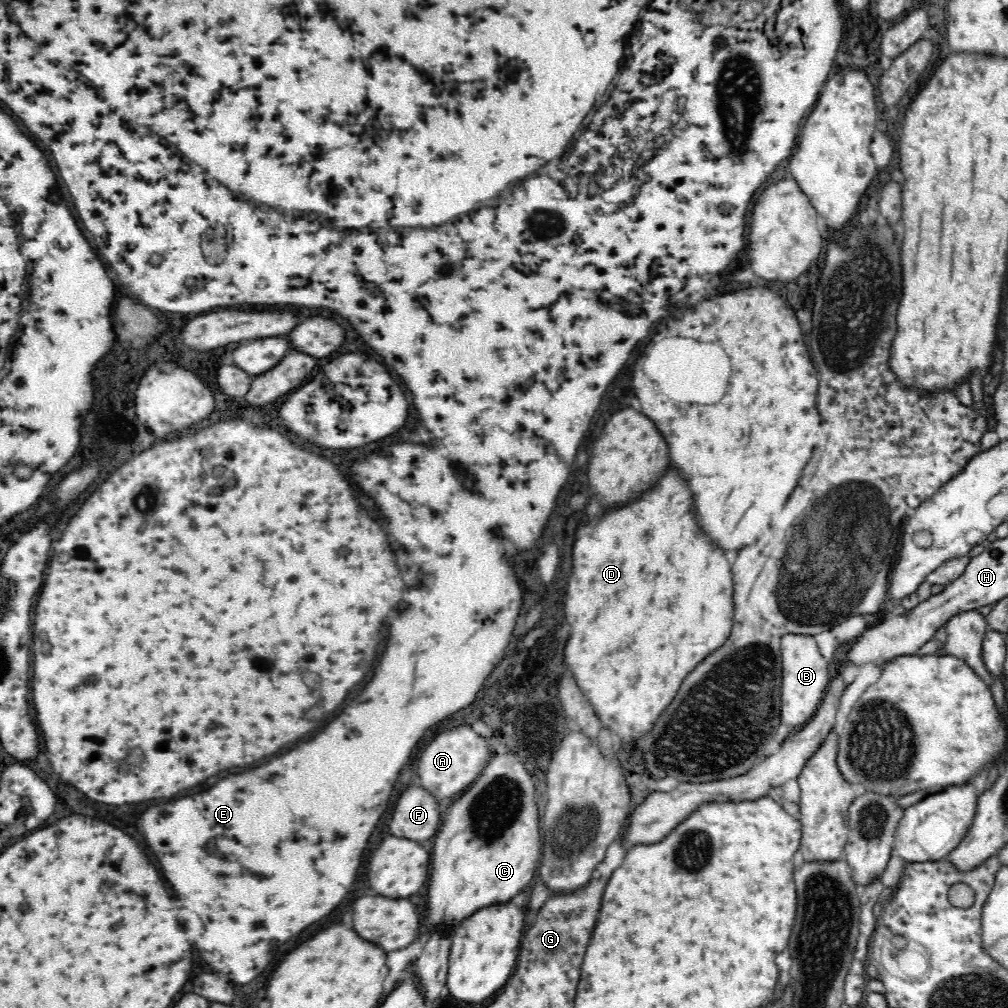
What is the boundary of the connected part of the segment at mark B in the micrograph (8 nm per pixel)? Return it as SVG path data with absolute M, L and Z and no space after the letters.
M783 634L780 636L782 655L782 683L781 683L781 722L787 726L799 729L812 719L821 701L824 699L830 674L830 662L824 659L817 647L816 639L808 634Z

